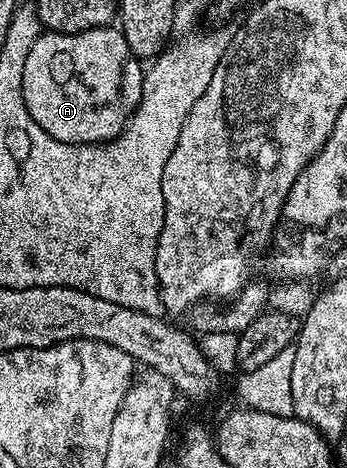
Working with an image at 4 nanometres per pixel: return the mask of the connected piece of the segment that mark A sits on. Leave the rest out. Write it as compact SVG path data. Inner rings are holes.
M100 26L82 34L43 32L38 36L27 52L27 64L23 64L21 91L31 120L35 120L47 136L63 144L91 146L109 142L125 129L129 117L137 110L144 79L142 59L131 52L120 28Z

